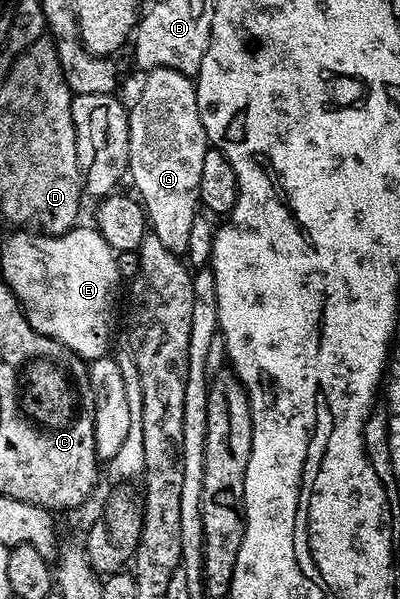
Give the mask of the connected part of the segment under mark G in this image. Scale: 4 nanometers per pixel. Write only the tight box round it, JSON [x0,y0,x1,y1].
[129,67,209,256]

